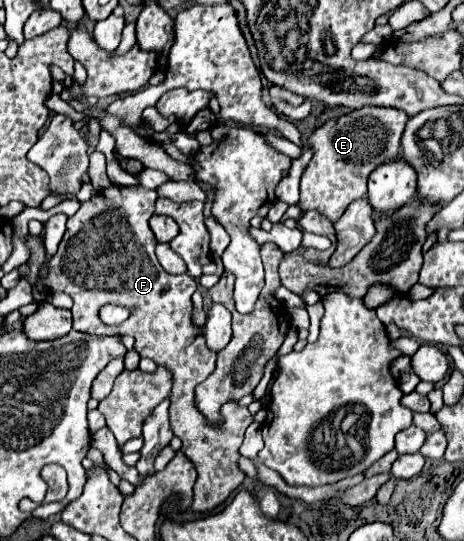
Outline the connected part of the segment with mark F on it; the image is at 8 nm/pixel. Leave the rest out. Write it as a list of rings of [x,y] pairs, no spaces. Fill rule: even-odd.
[[[111,184],[105,190],[99,190],[91,200],[81,204],[77,214],[73,214],[67,222],[65,240],[59,244],[57,256],[49,262],[49,276],[45,278],[45,286],[49,292],[65,292],[73,298],[73,328],[79,332],[87,332],[93,336],[133,336],[135,338],[135,350],[143,358],[151,358],[159,366],[167,366],[173,372],[173,390],[171,400],[173,406],[169,408],[171,414],[171,430],[175,436],[181,438],[183,446],[181,452],[187,456],[187,460],[193,462],[197,470],[197,482],[195,482],[195,500],[191,510],[193,512],[211,512],[213,508],[221,506],[229,494],[245,480],[245,474],[239,470],[239,446],[243,442],[243,434],[247,426],[251,424],[251,414],[245,406],[239,406],[237,402],[225,402],[221,406],[221,414],[225,418],[225,424],[221,430],[209,430],[209,424],[201,418],[201,412],[195,408],[195,388],[199,382],[203,382],[213,370],[217,352],[209,350],[205,344],[203,328],[195,328],[191,322],[191,294],[197,290],[197,282],[189,274],[167,274],[155,256],[157,240],[149,228],[149,218],[155,212],[157,192],[147,190],[143,186],[139,188],[127,188]],[[105,304],[123,304],[135,308],[135,314],[121,324],[119,328],[109,328],[101,324],[97,310]]]

